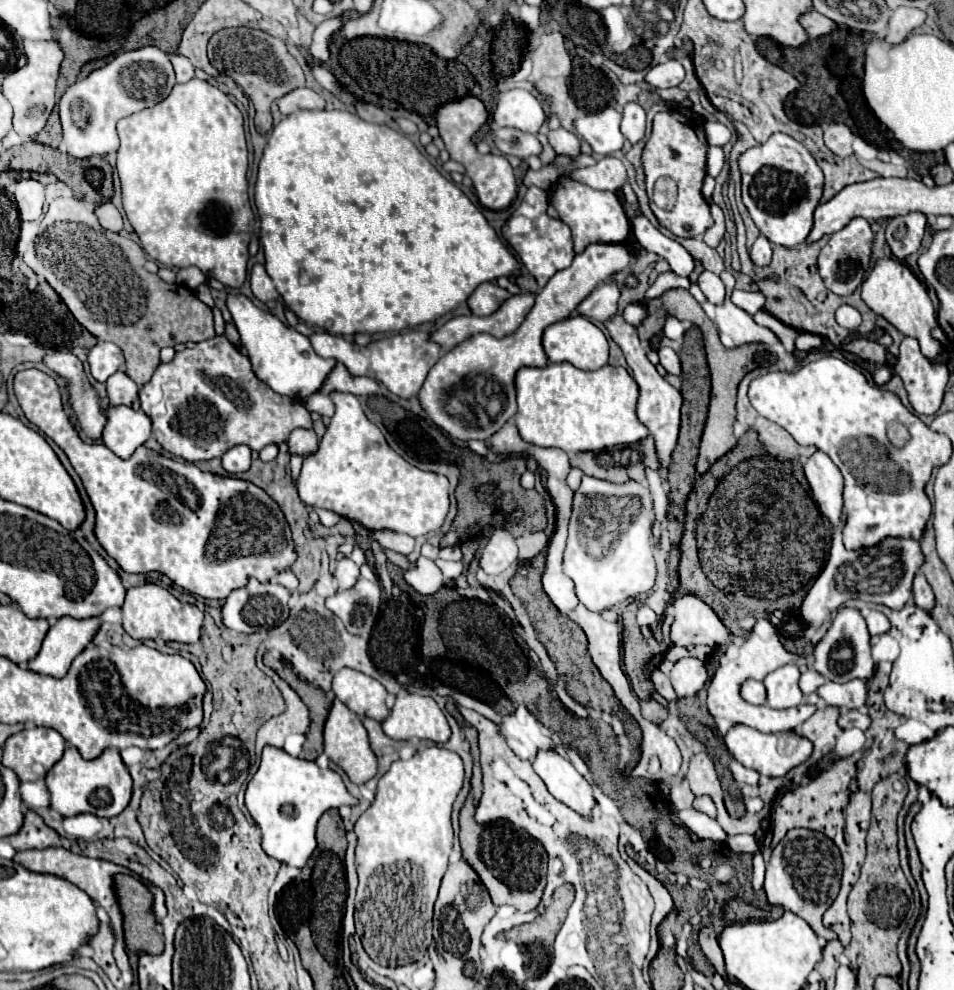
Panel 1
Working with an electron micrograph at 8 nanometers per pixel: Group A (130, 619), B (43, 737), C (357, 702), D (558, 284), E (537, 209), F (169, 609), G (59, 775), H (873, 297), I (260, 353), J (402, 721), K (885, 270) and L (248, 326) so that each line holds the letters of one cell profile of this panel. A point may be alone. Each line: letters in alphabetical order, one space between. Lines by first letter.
A F
B
C
D
E
G
H K
I L
J

